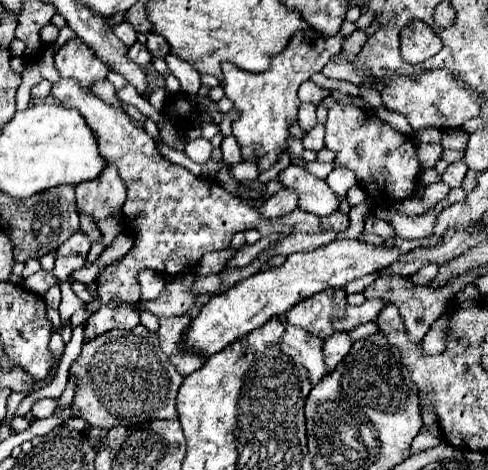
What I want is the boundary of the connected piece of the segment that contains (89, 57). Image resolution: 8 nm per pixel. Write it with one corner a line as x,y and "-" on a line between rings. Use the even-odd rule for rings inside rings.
79,36
59,48
55,54
55,66
61,76
79,80
83,88
89,88
95,80
103,80
109,72
109,66
93,52
93,48
83,44

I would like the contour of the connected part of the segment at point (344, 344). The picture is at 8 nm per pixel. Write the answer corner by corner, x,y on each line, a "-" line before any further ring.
335,332
335,336
331,336
331,340
327,340
323,348
327,366
333,370
347,356
351,346
353,346
353,338
349,332

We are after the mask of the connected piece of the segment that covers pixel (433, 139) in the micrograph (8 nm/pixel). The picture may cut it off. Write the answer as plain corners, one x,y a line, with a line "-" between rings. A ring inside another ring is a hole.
423,128
423,130
417,130
415,132
415,138
421,144
439,144
441,142
441,136
443,134
437,128

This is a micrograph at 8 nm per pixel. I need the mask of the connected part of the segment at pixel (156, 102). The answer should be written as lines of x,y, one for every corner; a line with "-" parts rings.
155,88
155,90
151,90
151,92
147,94
147,100
151,102
151,106
153,106
153,108
163,110
163,108
165,108
165,104
167,104
167,92
165,92
163,88

